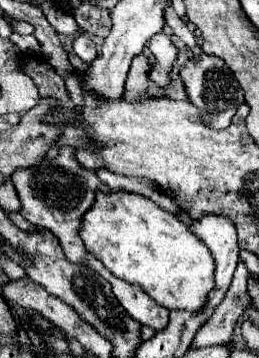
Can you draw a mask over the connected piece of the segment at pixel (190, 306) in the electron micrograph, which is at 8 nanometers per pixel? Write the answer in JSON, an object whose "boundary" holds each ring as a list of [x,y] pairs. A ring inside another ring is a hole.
{"boundary":[[[97,192],[95,204],[81,218],[81,240],[105,268],[141,286],[157,304],[197,312],[213,290],[213,258],[209,248],[171,212],[143,194]]]}

